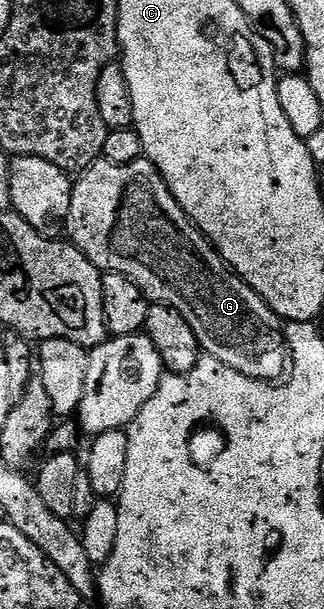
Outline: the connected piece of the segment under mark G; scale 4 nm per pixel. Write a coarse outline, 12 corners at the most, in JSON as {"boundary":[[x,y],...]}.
{"boundary":[[93,162],[66,230],[263,382],[288,339],[156,165]]}

